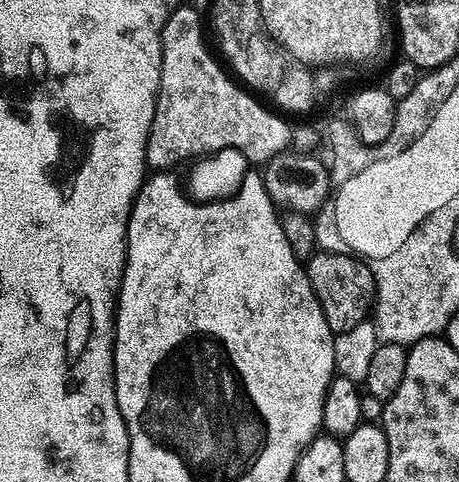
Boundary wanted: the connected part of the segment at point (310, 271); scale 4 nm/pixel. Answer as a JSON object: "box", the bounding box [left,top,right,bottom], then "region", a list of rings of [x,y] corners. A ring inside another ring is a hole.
{"box":[306,251,375,333],"region":[[[316,251],[306,258],[307,278],[325,311],[325,323],[332,333],[349,331],[372,316],[375,303],[375,277],[366,261],[346,251]]]}

